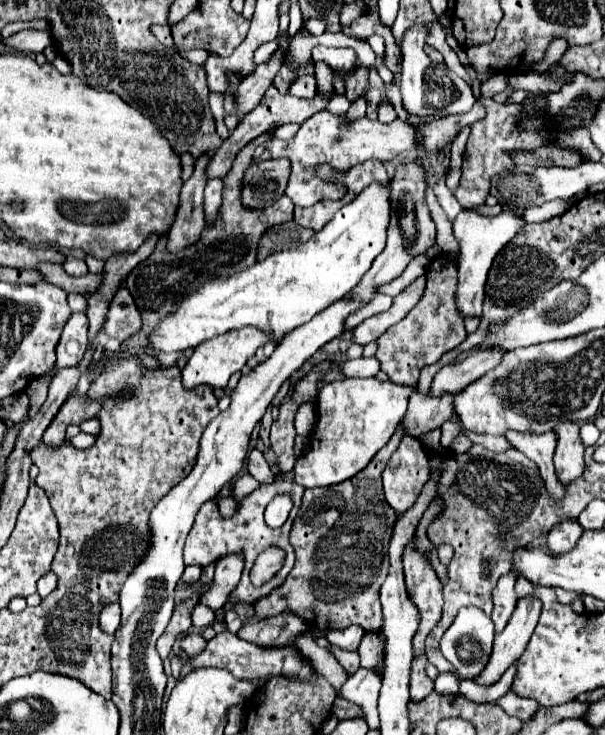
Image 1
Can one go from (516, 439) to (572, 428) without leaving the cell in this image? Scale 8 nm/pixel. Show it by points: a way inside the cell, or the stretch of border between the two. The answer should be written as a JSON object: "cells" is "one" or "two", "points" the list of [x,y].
{"cells":"two","points":[[552,430],[557,438],[555,454],[553,455],[554,470],[557,479],[559,479],[559,481],[563,483],[564,486]]}

